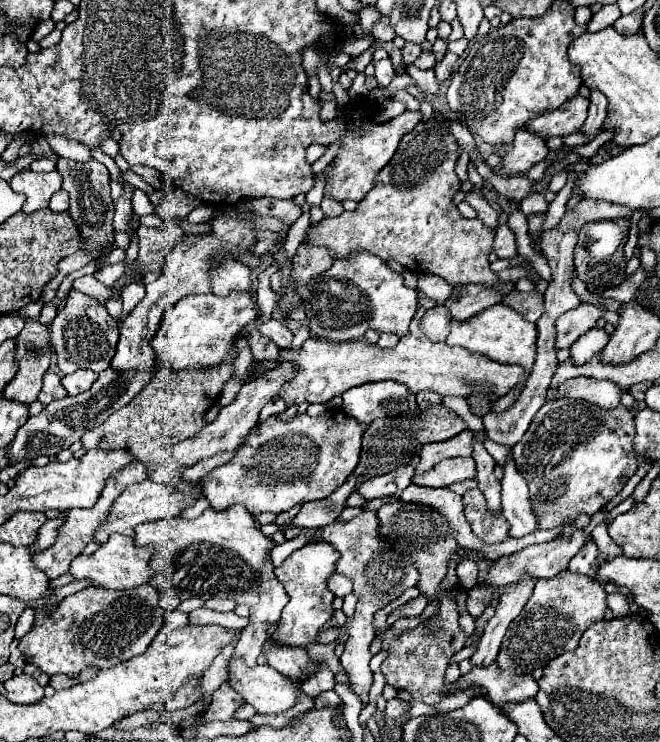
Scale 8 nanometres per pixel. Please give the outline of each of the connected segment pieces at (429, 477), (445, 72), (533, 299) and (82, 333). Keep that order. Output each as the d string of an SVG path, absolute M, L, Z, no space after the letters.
M448 458L438 462L432 470L412 476L412 484L418 486L430 486L430 488L444 488L454 482L462 482L468 478L474 478L476 474L476 462L474 458Z
M446 52L444 60L442 60L442 62L438 62L438 64L434 66L434 72L436 72L436 76L438 76L438 80L440 80L440 82L444 82L446 78L450 78L450 76L452 76L452 70L454 70L456 60L458 60L458 54L454 54L454 52Z
M512 290L510 294L506 294L502 298L502 304L514 308L520 316L532 323L537 321L537 315L544 313L544 299L540 292L518 292L518 290Z
M72 290L68 294L66 306L58 312L54 322L50 324L50 340L58 356L58 366L64 374L72 374L80 368L88 368L98 374L104 372L110 366L110 360L116 352L118 336L120 336L118 324L106 312L106 306L100 300L78 290Z

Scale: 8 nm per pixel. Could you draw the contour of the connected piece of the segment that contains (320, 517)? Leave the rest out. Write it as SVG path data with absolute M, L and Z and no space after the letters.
M352 474L348 478L348 482L342 484L342 488L338 492L330 494L326 500L302 504L300 512L292 518L292 522L280 526L280 532L286 532L292 526L298 526L298 528L320 528L320 526L326 526L326 524L334 522L340 516L342 508L344 508L346 498L354 492L356 482L358 482L358 478Z

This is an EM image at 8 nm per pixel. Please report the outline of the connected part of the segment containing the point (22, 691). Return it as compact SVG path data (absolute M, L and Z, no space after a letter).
M26 674L10 678L6 682L6 690L8 690L10 702L16 702L16 704L34 704L44 698L44 688L32 676L26 676Z

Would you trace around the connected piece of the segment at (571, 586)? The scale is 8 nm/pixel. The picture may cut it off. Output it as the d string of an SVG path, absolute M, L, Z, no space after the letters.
M564 570L550 580L538 580L532 598L506 630L500 654L496 658L498 666L502 670L528 674L534 668L544 668L552 658L574 650L584 630L604 618L608 608L606 598L608 594L602 584L570 570Z

